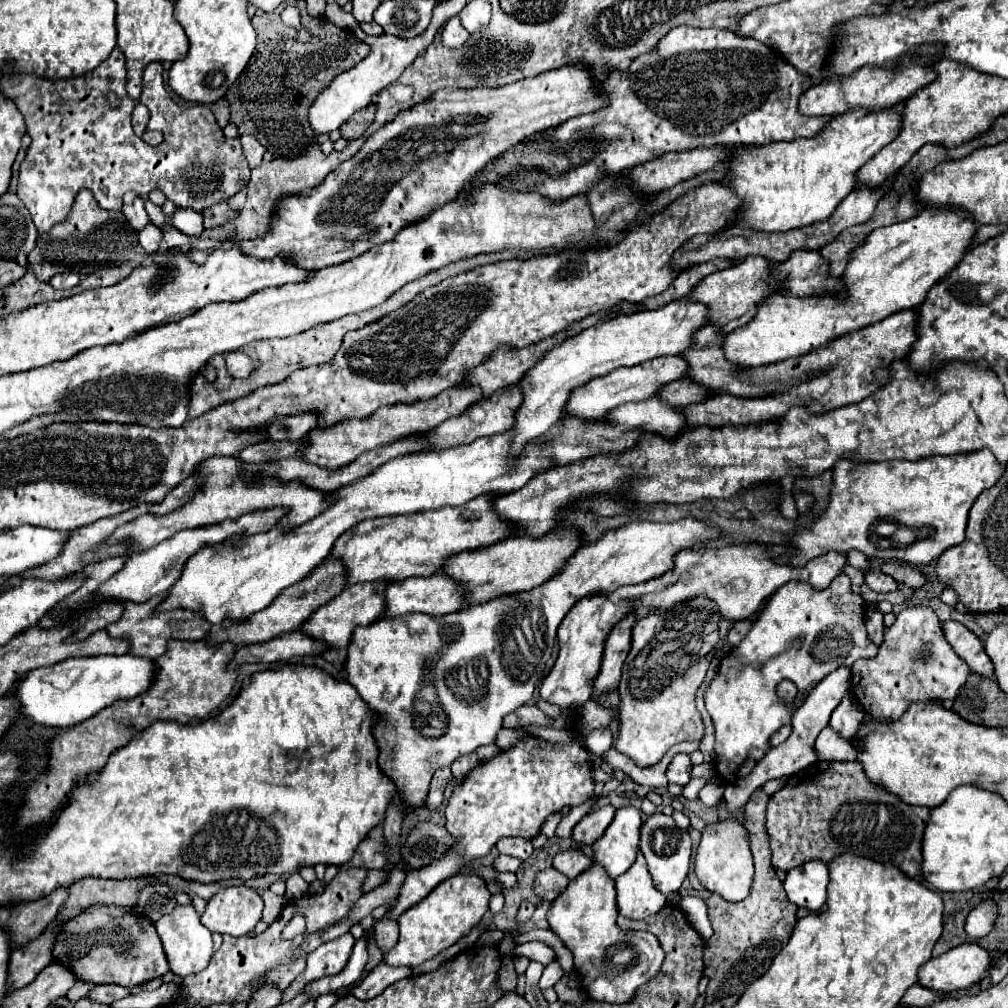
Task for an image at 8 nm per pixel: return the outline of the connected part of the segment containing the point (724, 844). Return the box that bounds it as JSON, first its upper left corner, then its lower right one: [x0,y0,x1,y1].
[694,818,754,902]

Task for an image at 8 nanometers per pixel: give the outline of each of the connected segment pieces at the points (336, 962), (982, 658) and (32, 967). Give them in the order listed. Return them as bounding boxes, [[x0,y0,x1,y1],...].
[[282,932,356,1004],[942,620,994,678],[6,928,54,990]]

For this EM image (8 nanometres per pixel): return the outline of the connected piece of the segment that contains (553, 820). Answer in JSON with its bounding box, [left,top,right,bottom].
[542,812,562,838]

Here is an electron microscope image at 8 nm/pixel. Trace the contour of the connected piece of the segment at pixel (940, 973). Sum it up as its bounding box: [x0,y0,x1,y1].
[918,944,990,992]

